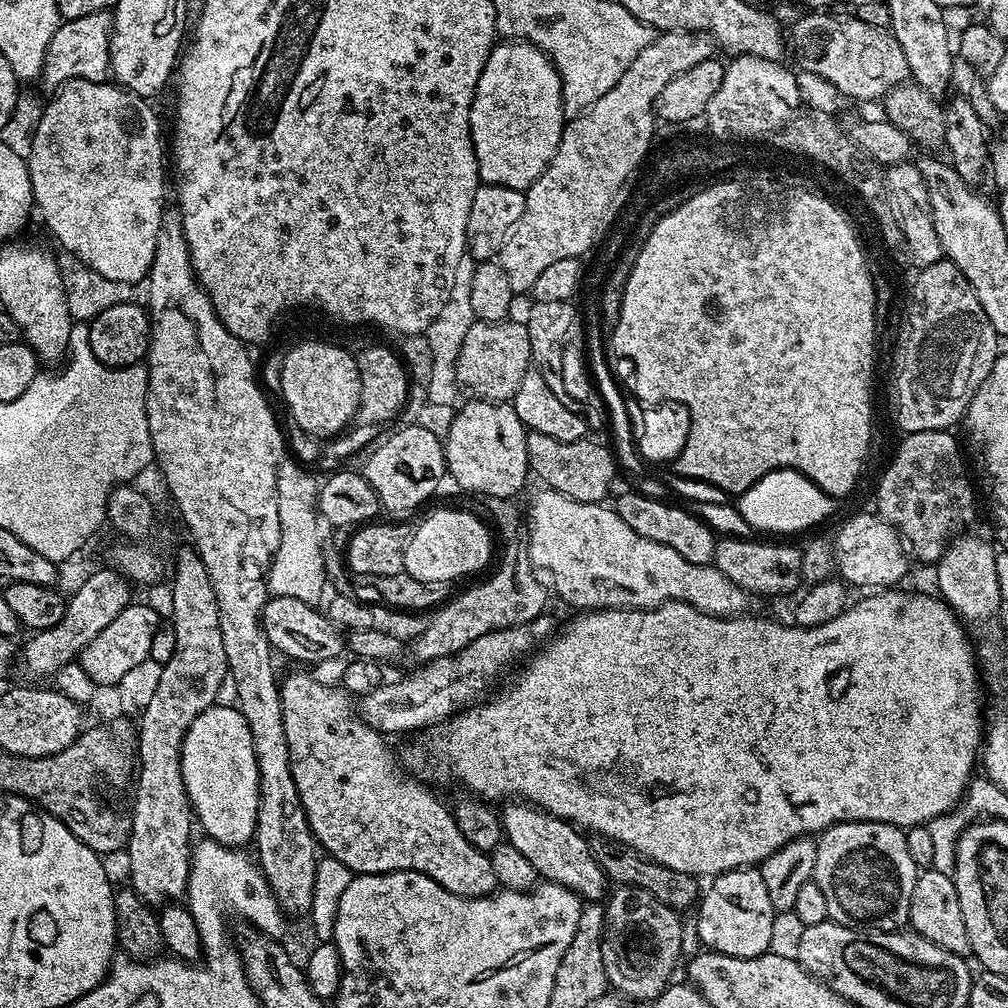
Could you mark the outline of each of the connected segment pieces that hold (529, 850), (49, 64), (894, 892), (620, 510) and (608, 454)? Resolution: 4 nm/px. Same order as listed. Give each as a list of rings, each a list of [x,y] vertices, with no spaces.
[[[508,802],[504,806],[502,823],[507,843],[512,844],[514,850],[520,851],[526,862],[530,862],[530,866],[534,866],[541,881],[566,886],[584,902],[600,902],[605,899],[610,881],[602,866],[592,856],[589,837],[577,825],[558,818],[535,804]]]
[[[95,12],[82,18],[64,20],[54,30],[46,58],[42,62],[39,83],[51,90],[59,90],[71,80],[89,80],[105,83],[110,76],[110,38],[112,37],[112,12]]]
[[[847,820],[845,824],[835,824],[819,833],[816,849],[818,858],[814,879],[818,886],[822,886],[829,920],[847,928],[871,926],[882,932],[894,932],[908,924],[910,894],[914,894],[918,865],[914,858],[910,858],[905,829],[873,820]]]
[[[633,490],[622,493],[614,501],[614,507],[622,522],[626,522],[634,534],[642,534],[642,538],[650,538],[654,542],[662,542],[662,546],[670,546],[670,550],[678,550],[686,562],[712,564],[716,558],[717,533],[687,507],[679,508],[676,504],[666,503],[663,499],[648,497],[639,490]]]
[[[528,432],[526,458],[531,475],[537,476],[544,483],[541,485],[587,504],[599,504],[609,499],[608,491],[611,490],[612,479],[616,476],[616,470],[618,471],[613,449],[595,444],[592,438],[578,442],[558,442],[558,438],[550,438],[550,434]]]

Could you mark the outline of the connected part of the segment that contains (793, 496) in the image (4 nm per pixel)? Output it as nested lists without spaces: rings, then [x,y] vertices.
[[[792,469],[768,472],[754,486],[745,489],[739,500],[736,507],[751,529],[768,532],[798,532],[810,528],[824,521],[837,504],[815,481]]]

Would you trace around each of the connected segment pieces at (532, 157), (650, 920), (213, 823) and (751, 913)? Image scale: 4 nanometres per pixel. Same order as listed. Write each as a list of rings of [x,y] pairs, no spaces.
[[[522,40],[500,42],[493,47],[486,58],[486,66],[482,66],[470,110],[470,130],[483,183],[527,190],[546,170],[564,133],[566,117],[562,102],[563,85],[551,58],[542,49]]]
[[[620,886],[615,891],[607,897],[604,914],[602,966],[606,966],[606,978],[629,1001],[655,1002],[675,977],[672,975],[676,972],[676,963],[682,959],[685,925],[675,910],[658,902],[654,894],[646,894],[646,890]]]
[[[217,702],[211,708],[202,710],[184,735],[180,747],[180,769],[182,782],[186,786],[188,801],[192,803],[195,819],[204,827],[203,835],[209,840],[217,840],[228,848],[240,848],[253,839],[256,830],[256,811],[260,801],[260,771],[256,765],[256,755],[252,745],[252,735],[248,723],[239,707],[227,708]]]
[[[749,866],[746,868],[735,868],[732,872],[723,872],[721,876],[715,877],[707,885],[706,891],[698,901],[695,909],[697,938],[707,951],[726,954],[734,958],[754,958],[773,947],[772,931],[776,928],[778,913],[775,906],[770,902],[770,894],[766,894],[766,882],[762,882],[762,874],[759,867]]]

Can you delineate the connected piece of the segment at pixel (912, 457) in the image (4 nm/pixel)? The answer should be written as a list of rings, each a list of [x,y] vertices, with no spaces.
[[[948,430],[907,433],[896,457],[889,462],[888,469],[876,488],[875,511],[881,520],[896,527],[915,559],[917,556],[920,560],[939,561],[950,541],[963,529],[960,527],[972,516],[972,480],[968,477],[968,468],[964,465],[963,454],[960,453],[960,444],[952,434]]]

